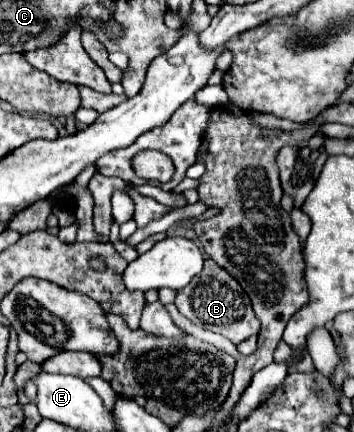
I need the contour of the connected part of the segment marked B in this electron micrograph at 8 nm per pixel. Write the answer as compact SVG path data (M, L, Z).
M205 260L203 270L187 284L187 288L177 292L175 306L193 324L227 336L233 344L239 344L259 332L259 320L253 314L249 296L243 292L239 282L229 272L219 268L213 260Z

